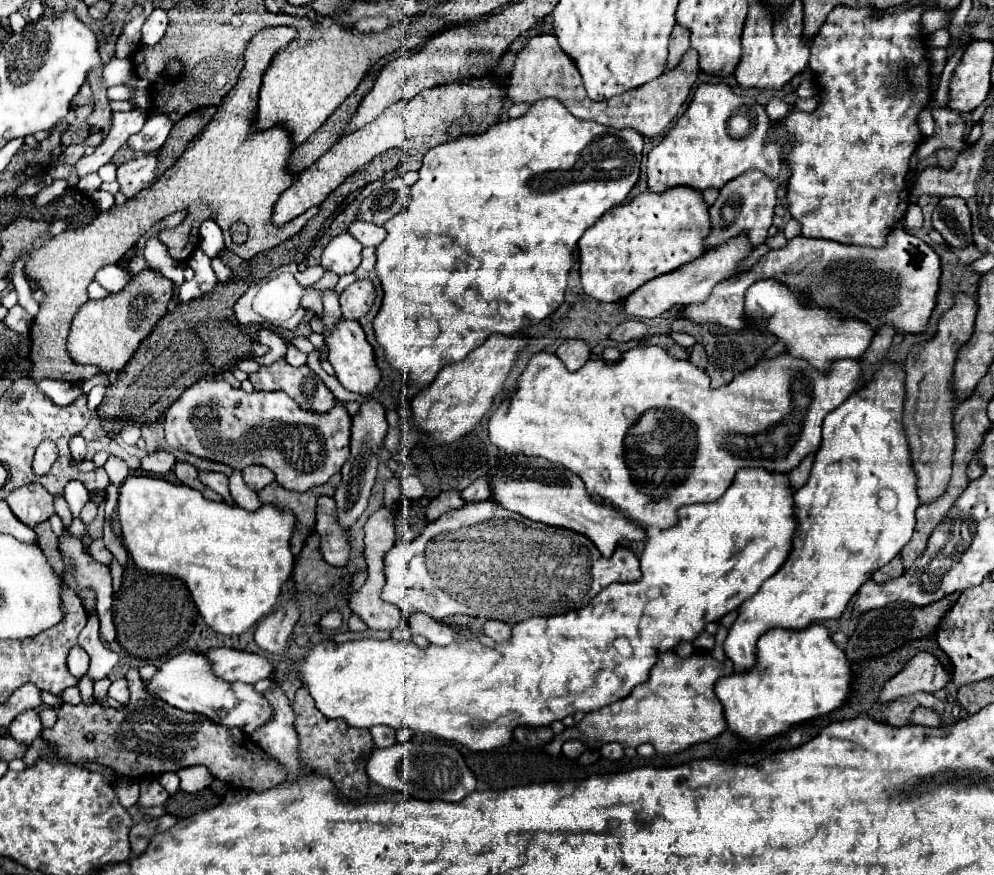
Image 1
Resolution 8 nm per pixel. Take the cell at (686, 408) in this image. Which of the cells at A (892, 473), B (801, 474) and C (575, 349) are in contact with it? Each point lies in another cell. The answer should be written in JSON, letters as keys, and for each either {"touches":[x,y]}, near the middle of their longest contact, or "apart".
{"A":{"touches":[833,410]},"B":{"touches":[800,461]},"C":{"touches":[565,364]}}

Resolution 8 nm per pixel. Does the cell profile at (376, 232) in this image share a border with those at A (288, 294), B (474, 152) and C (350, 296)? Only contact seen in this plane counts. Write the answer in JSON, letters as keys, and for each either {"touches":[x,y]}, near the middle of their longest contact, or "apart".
{"A":"apart","B":{"touches":[384,237]},"C":"apart"}

